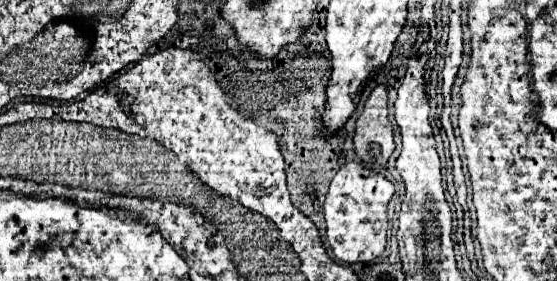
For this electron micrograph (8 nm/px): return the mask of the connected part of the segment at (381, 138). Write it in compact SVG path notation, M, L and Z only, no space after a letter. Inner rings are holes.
M378 85L366 105L362 115L356 119L354 129L354 151L364 163L386 165L394 151L392 123L388 119L388 91L386 85Z

